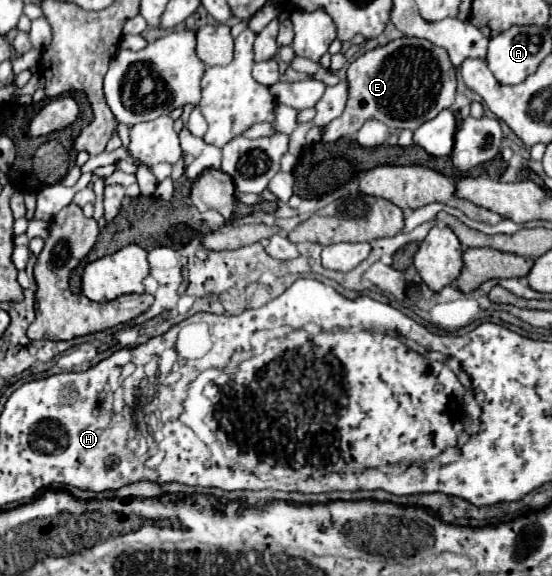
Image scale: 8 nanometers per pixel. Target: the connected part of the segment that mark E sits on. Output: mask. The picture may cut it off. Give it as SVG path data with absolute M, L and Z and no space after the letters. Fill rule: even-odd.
M403 36L385 46L361 54L347 68L349 100L339 118L335 118L325 134L323 142L337 142L339 138L355 136L367 120L381 120L397 130L415 130L427 120L435 118L441 110L449 108L455 100L455 66L443 48L433 46L427 40ZM413 88L413 102L411 102Z

